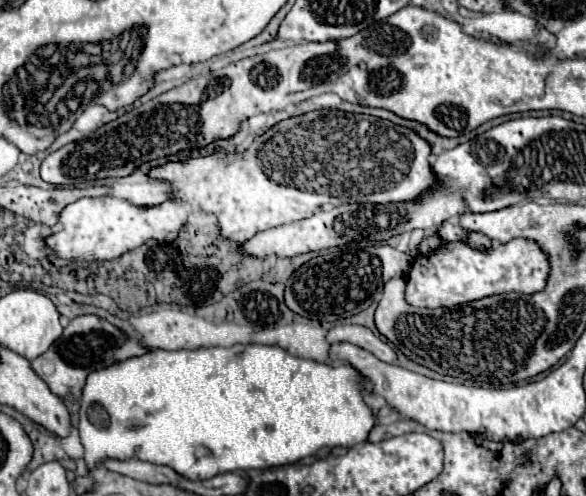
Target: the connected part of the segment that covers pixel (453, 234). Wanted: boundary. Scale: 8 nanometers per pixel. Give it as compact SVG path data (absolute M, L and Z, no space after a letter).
M448 219L446 223L442 223L438 229L436 229L436 233L438 233L438 237L444 241L444 243L448 243L448 241L458 241L458 239L462 239L462 227L454 221L454 219Z

